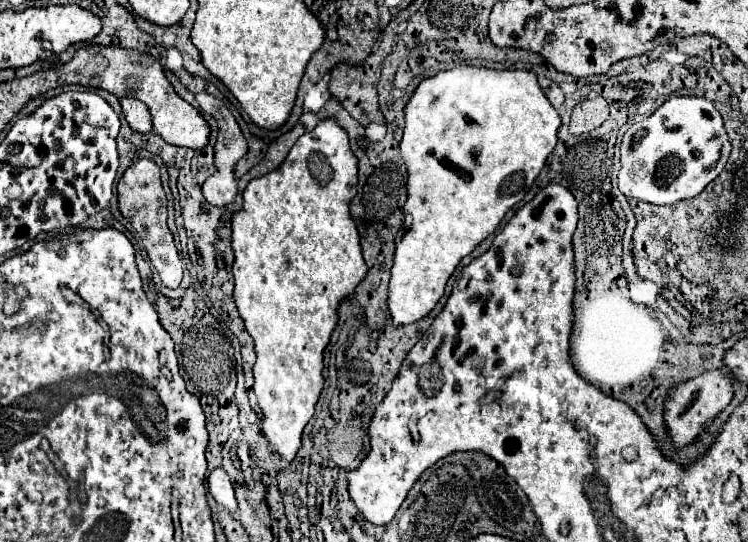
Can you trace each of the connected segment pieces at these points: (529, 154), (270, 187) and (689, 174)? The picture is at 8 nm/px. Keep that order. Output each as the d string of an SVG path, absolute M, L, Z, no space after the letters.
M457 66L419 84L405 108L405 134L399 146L409 164L409 196L389 282L389 312L397 326L411 324L435 308L457 264L493 234L507 210L527 194L557 144L559 124L561 118L541 92L533 72Z
M323 120L321 124L317 124L317 128L305 136L301 136L297 140L297 144L291 148L289 156L285 158L285 164L281 164L281 168L277 172L271 172L271 174L265 174L261 178L255 178L249 182L249 186L245 188L243 192L243 210L239 210L231 224L233 224L233 238L231 238L231 244L233 244L233 252L235 252L235 264L233 264L233 276L235 276L235 304L239 308L239 314L241 318L245 320L245 328L247 332L253 336L255 340L255 352L257 352L257 362L253 366L253 374L255 374L255 394L257 394L257 402L263 410L263 434L265 438L273 444L275 452L279 452L287 462L293 462L297 450L301 448L301 434L303 434L303 428L305 424L311 420L313 412L315 412L315 404L319 400L319 394L321 394L321 388L323 388L323 354L325 354L325 348L331 340L331 332L335 330L337 326L337 308L341 304L341 300L345 300L347 296L353 294L353 290L357 288L357 284L365 278L367 274L367 264L363 260L363 254L361 254L361 244L359 244L359 230L351 218L351 212L349 212L349 204L351 200L355 198L357 194L357 158L353 156L351 152L351 146L349 146L349 136L343 128L339 128L335 124L335 120Z
M671 96L665 100L649 118L635 122L621 140L621 170L619 170L619 190L627 198L645 200L651 204L673 204L685 198L697 196L709 182L721 174L727 164L731 142L723 128L723 118L711 100L703 96Z

